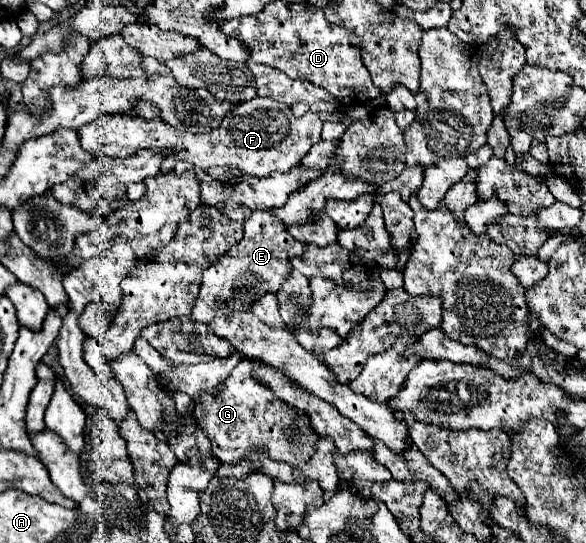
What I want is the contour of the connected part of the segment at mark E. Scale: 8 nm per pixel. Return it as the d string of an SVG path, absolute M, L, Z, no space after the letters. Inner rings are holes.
M253 211L253 215L245 221L243 239L203 271L201 291L191 313L193 319L209 323L209 319L213 319L213 303L217 303L217 295L221 295L221 299L229 299L229 307L237 307L237 311L249 311L249 303L253 303L257 295L275 293L277 287L285 283L285 275L291 271L289 259L299 251L305 251L305 247L305 243L289 235L277 215L269 211Z

